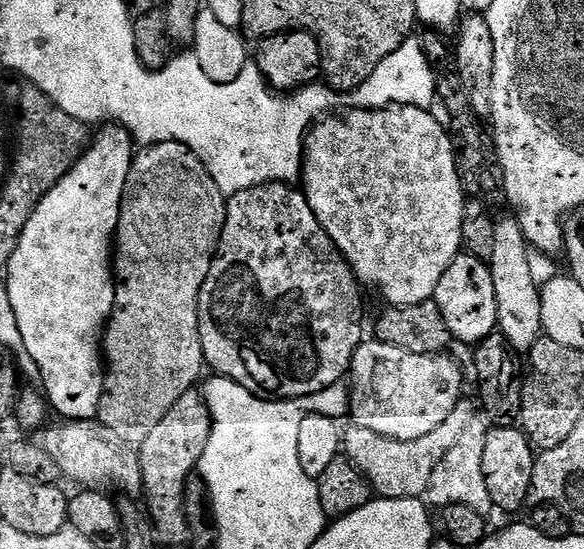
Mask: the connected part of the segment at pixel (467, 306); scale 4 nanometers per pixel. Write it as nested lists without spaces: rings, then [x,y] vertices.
[[[461,251],[450,267],[446,267],[446,275],[438,279],[434,300],[438,311],[442,311],[442,319],[446,319],[446,327],[450,327],[457,342],[465,341],[469,347],[475,347],[482,339],[497,332],[498,299],[494,299],[494,279],[485,258]]]

